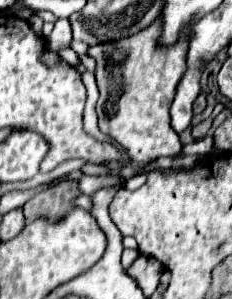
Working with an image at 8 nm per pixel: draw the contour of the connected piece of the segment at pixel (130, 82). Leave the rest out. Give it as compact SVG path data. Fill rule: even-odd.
M161 16L145 30L121 38L119 42L91 46L87 54L95 58L95 76L111 76L111 88L99 90L97 116L99 130L115 140L123 150L125 158L137 166L145 166L155 158L176 157L181 152L179 134L169 124L169 108L175 96L177 82L185 74L185 56L189 34L181 36L175 46L161 46Z

